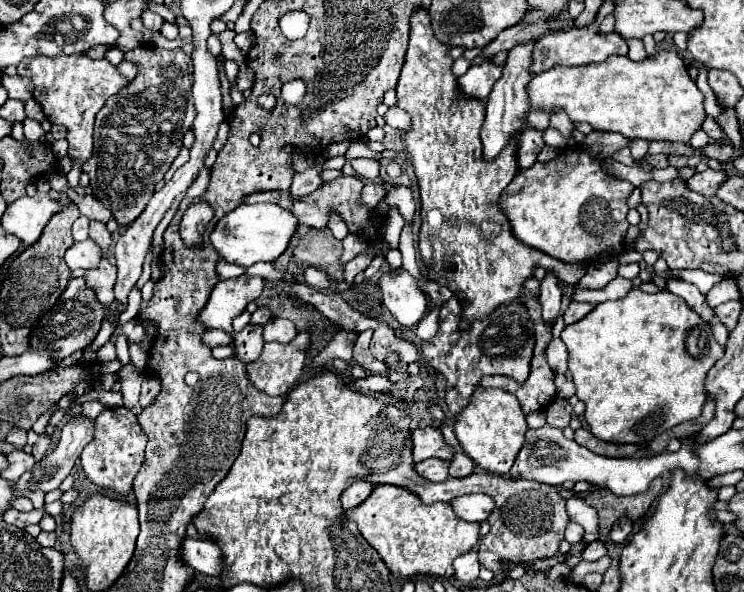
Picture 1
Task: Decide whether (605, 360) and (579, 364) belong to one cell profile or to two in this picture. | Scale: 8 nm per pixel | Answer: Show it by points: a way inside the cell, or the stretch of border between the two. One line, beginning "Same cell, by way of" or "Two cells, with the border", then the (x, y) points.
Same cell, by way of (589, 374), (579, 366)

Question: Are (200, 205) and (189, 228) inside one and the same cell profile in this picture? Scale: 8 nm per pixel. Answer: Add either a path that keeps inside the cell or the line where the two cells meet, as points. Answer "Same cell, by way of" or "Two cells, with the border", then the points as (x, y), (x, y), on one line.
Same cell, by way of (195, 217)

